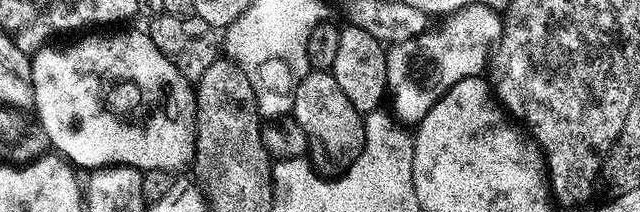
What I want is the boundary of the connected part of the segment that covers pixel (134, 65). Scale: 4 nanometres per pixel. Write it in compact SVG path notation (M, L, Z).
M114 29L111 35L94 35L98 33L86 33L83 39L78 39L75 43L70 43L67 47L50 47L54 45L42 45L33 52L30 61L30 72L32 73L32 85L34 86L34 106L33 110L38 111L36 114L36 121L44 129L44 133L48 137L51 148L61 158L69 161L75 168L81 169L81 167L86 167L85 169L97 169L100 167L109 167L111 165L121 165L123 167L134 167L138 171L168 171L171 173L177 173L182 166L189 164L194 157L194 97L192 94L192 83L191 80L186 79L182 74L176 69L176 65L172 65L172 61L168 61L168 57L164 57L164 53L160 53L160 49L156 49L156 45L151 41L149 34L145 30L142 31L118 31L122 29Z

